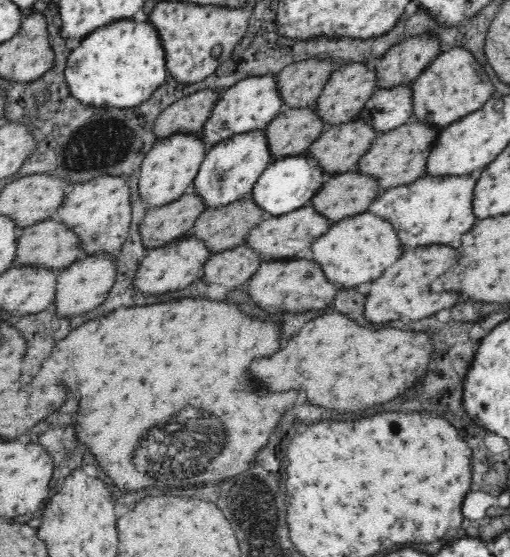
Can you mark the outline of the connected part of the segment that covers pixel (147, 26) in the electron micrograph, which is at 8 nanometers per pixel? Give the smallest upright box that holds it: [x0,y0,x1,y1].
[65,18,168,108]

